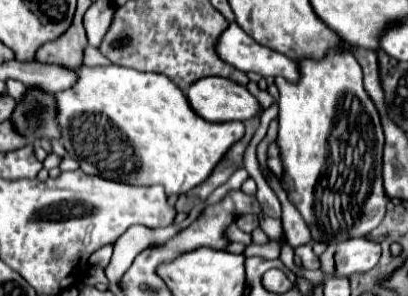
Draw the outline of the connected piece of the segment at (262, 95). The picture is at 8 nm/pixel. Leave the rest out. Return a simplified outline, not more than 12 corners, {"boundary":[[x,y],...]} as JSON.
{"boundary":[[247,84],[247,90],[259,100],[263,108],[275,102],[267,90],[257,84]]}

